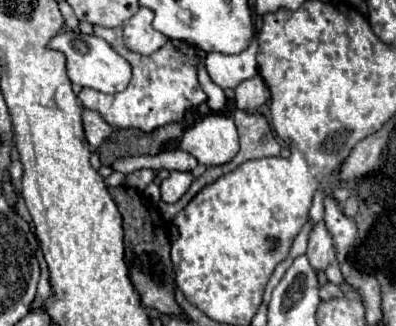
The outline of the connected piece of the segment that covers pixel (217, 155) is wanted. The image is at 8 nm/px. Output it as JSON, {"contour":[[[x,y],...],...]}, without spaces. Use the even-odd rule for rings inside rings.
{"contour":[[[225,112],[203,116],[183,132],[179,148],[195,156],[199,164],[227,164],[239,152],[239,136],[233,118]]]}

